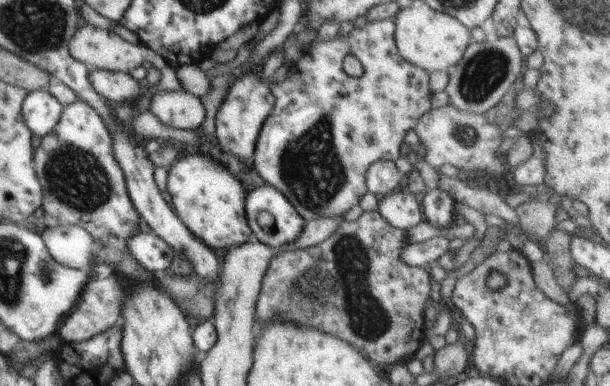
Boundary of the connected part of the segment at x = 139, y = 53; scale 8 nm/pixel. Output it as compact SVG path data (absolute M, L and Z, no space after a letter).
M87 23L84 27L78 29L72 37L69 42L69 53L72 58L85 64L90 70L106 69L125 73L142 66L145 60L152 61L158 55L144 44L134 46L112 31L88 25Z

